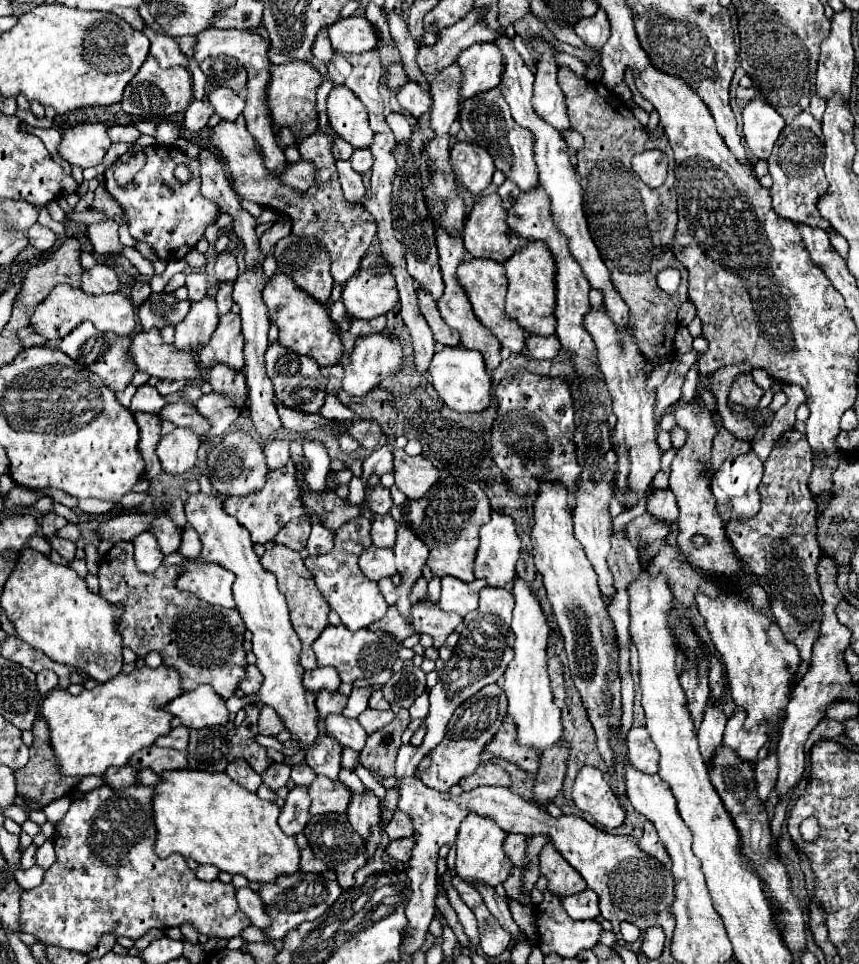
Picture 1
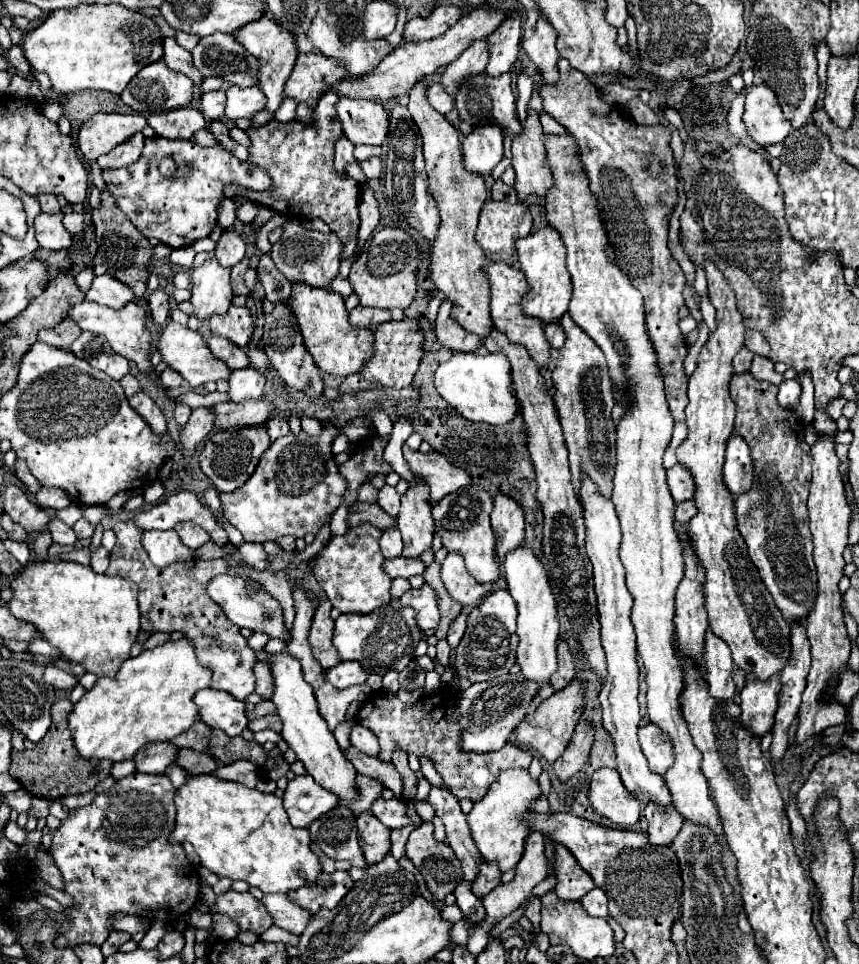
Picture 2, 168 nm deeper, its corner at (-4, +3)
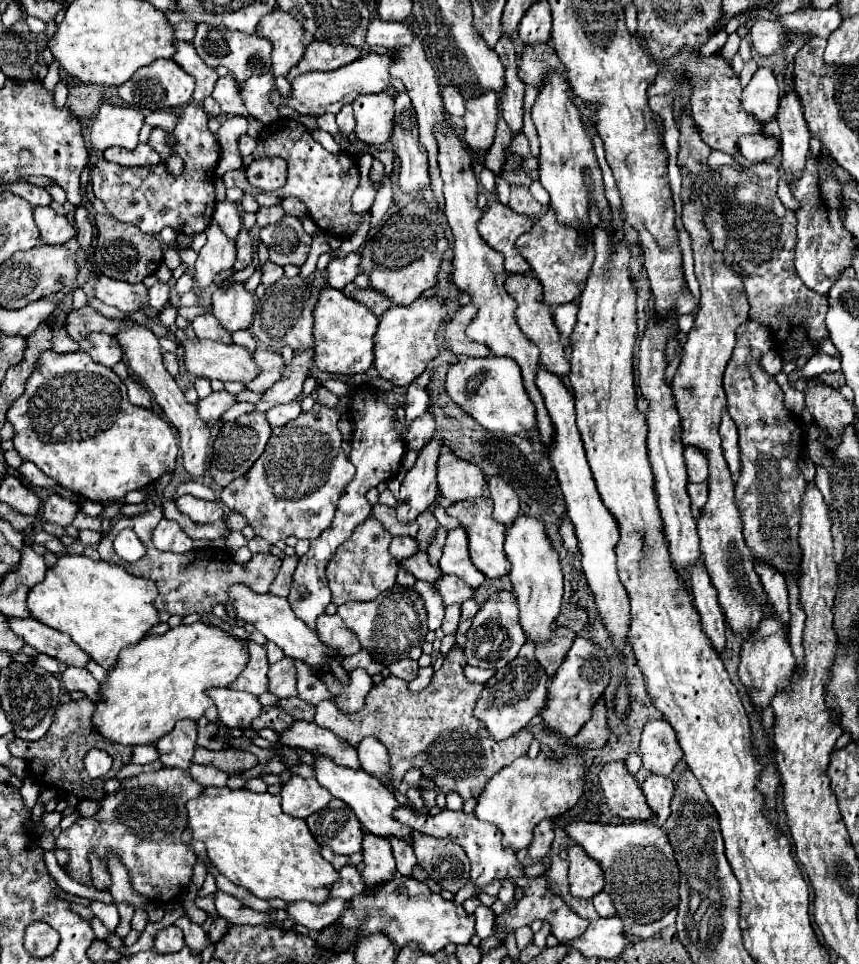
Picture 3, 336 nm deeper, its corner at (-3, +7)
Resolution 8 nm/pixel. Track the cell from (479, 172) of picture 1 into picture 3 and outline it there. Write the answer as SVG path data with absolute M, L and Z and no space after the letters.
M485 91L483 95L465 103L465 141L475 155L485 155L493 145L497 125L497 95Z

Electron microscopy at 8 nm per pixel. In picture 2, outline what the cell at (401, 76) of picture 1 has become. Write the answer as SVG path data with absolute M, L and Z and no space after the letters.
M484 3L484 7L476 7L476 11L468 11L468 15L462 15L462 19L452 25L444 35L436 37L436 39L428 39L428 41L420 41L420 43L404 43L400 47L396 47L378 67L372 75L366 75L362 79L342 79L334 91L338 95L346 95L346 97L354 97L354 99L372 99L372 101L386 101L390 97L402 97L408 95L408 91L422 79L426 79L428 75L432 75L436 69L452 63L464 49L468 49L468 45L472 45L472 41L476 39L486 39L488 35L492 35L492 31L496 31L496 27L500 27L500 23L508 17L508 13L500 7L496 7L496 11L488 11L488 5Z

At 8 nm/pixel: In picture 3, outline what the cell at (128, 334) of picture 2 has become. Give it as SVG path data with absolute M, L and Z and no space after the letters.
M135 323L133 327L121 331L119 335L113 335L113 339L123 347L123 353L127 357L127 363L131 367L131 371L145 383L145 387L153 393L155 401L161 405L163 413L167 415L169 423L177 429L179 435L179 449L183 453L183 463L185 463L185 471L193 477L193 479L201 479L207 471L207 449L209 449L209 439L211 439L211 431L209 431L209 423L203 423L203 419L199 419L199 413L195 411L193 403L187 403L183 391L179 389L177 381L167 373L167 369L163 367L161 361L161 345L159 339L145 327Z

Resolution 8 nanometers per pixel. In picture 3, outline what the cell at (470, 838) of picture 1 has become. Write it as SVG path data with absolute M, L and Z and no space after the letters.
M539 753L535 759L519 757L515 763L503 767L491 777L481 797L477 799L477 819L493 823L503 833L503 845L519 851L529 847L533 829L541 819L559 817L569 811L581 797L585 787L585 759L581 755L567 755L561 761Z

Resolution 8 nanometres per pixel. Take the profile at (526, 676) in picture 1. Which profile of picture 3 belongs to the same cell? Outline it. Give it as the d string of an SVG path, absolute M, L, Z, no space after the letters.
M517 515L507 529L505 555L513 565L509 579L521 611L521 627L527 639L531 639L533 643L547 641L551 637L551 629L561 607L563 571L559 563L559 553L553 549L543 521L531 515Z

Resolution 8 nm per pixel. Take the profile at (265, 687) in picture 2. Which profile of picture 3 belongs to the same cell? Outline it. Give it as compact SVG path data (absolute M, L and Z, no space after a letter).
M283 657L269 669L269 691L279 699L297 695L297 671L293 659Z

